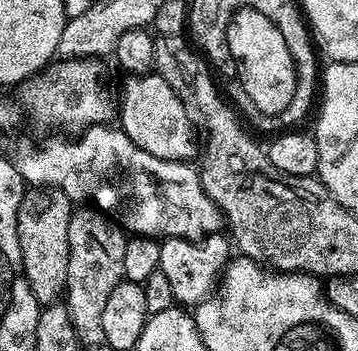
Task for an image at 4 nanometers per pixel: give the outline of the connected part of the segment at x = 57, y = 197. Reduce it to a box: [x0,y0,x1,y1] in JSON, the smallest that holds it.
[17,188,73,307]

